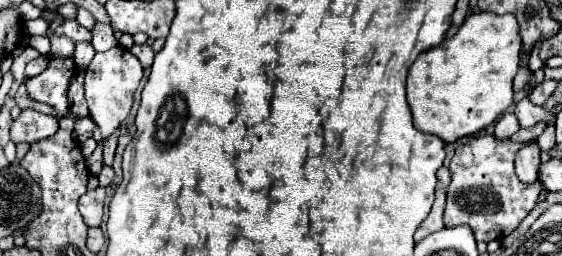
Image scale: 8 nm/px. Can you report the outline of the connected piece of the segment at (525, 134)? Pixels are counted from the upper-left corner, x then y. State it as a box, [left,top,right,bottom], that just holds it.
[510,122,546,142]

